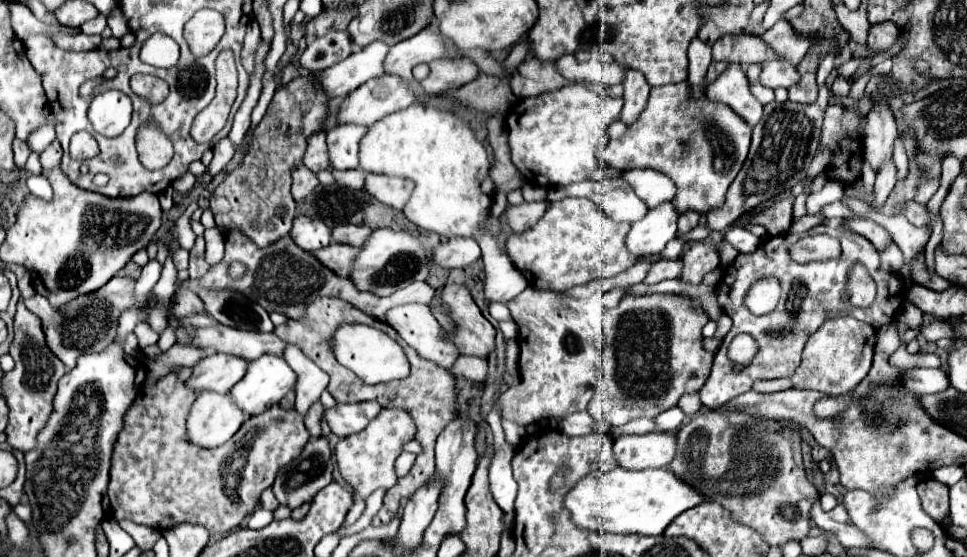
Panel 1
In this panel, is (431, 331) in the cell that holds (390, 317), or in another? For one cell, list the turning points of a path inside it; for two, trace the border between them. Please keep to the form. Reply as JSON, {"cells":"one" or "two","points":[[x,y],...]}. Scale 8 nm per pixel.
{"cells":"one","points":[[410,323]]}

